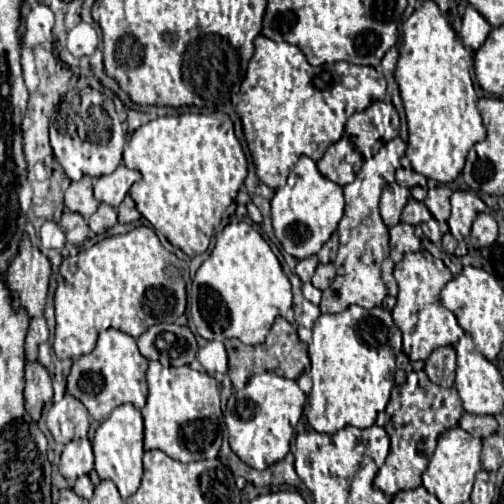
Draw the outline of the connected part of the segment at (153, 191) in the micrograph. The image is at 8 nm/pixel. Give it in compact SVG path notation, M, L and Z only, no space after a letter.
M220 111L184 112L182 115L158 117L138 127L124 149L124 165L138 169L142 179L130 187L138 211L160 231L174 247L180 247L186 255L194 257L208 249L216 225L222 219L226 207L234 201L246 179L246 155L235 135L234 125L226 113Z

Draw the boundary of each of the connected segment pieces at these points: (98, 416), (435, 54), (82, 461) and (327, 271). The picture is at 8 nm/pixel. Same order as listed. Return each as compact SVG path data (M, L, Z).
M106 329L100 331L98 343L92 353L82 355L72 363L72 371L68 375L68 393L80 399L88 413L98 421L106 421L114 407L122 403L132 403L136 409L142 409L146 403L146 369L148 359L138 351L136 339L118 331L118 329Z
M424 1L404 21L402 35L394 77L400 85L408 119L410 139L406 157L420 175L450 183L460 175L468 151L486 137L482 117L476 111L478 97L470 77L474 57L458 41L452 25L442 17L434 1Z
M76 439L64 445L64 451L60 455L60 473L70 479L70 483L74 483L78 477L86 475L92 467L94 467L94 455L92 455L92 447L90 441L84 439Z
M320 263L320 265L316 267L314 277L312 277L312 285L318 287L318 289L326 289L326 287L332 283L334 275L336 275L336 267L334 267L332 263L328 263L328 265L322 265L322 263Z

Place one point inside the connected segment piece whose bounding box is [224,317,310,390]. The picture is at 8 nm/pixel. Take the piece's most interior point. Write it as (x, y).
(283, 352)

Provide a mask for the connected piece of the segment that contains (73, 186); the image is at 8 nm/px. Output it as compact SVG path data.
M82 177L80 181L76 183L70 183L70 187L66 189L64 193L64 201L66 201L66 207L70 211L76 211L80 215L84 215L86 219L98 209L98 201L94 199L92 195L92 185L94 185L94 179L92 177Z

